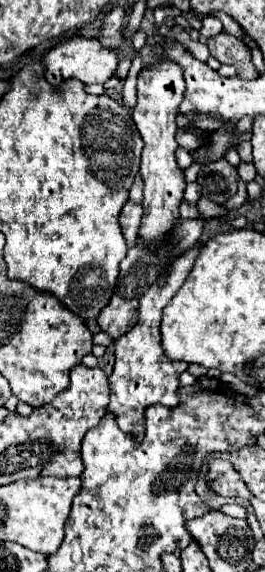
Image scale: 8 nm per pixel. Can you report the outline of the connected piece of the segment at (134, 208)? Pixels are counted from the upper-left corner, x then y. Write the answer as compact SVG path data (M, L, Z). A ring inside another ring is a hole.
M128 199L124 209L120 211L120 225L122 225L122 233L124 233L126 241L128 241L128 245L132 245L134 239L136 239L136 231L140 227L140 219L142 219L142 207Z

